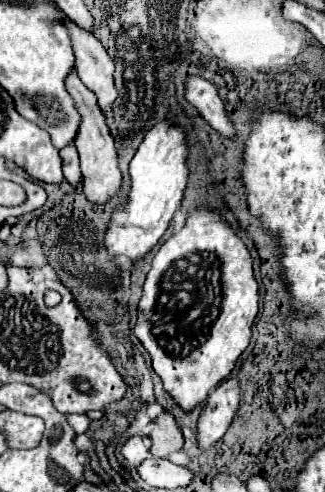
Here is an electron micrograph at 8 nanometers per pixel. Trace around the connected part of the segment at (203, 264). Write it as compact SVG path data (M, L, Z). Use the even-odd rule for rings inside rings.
M205 206L195 208L181 232L171 236L155 254L143 286L139 318L133 328L133 334L151 354L153 370L163 380L163 388L183 412L193 412L195 408L205 406L211 388L229 376L235 360L249 346L251 324L257 308L259 292L249 250L219 214Z

